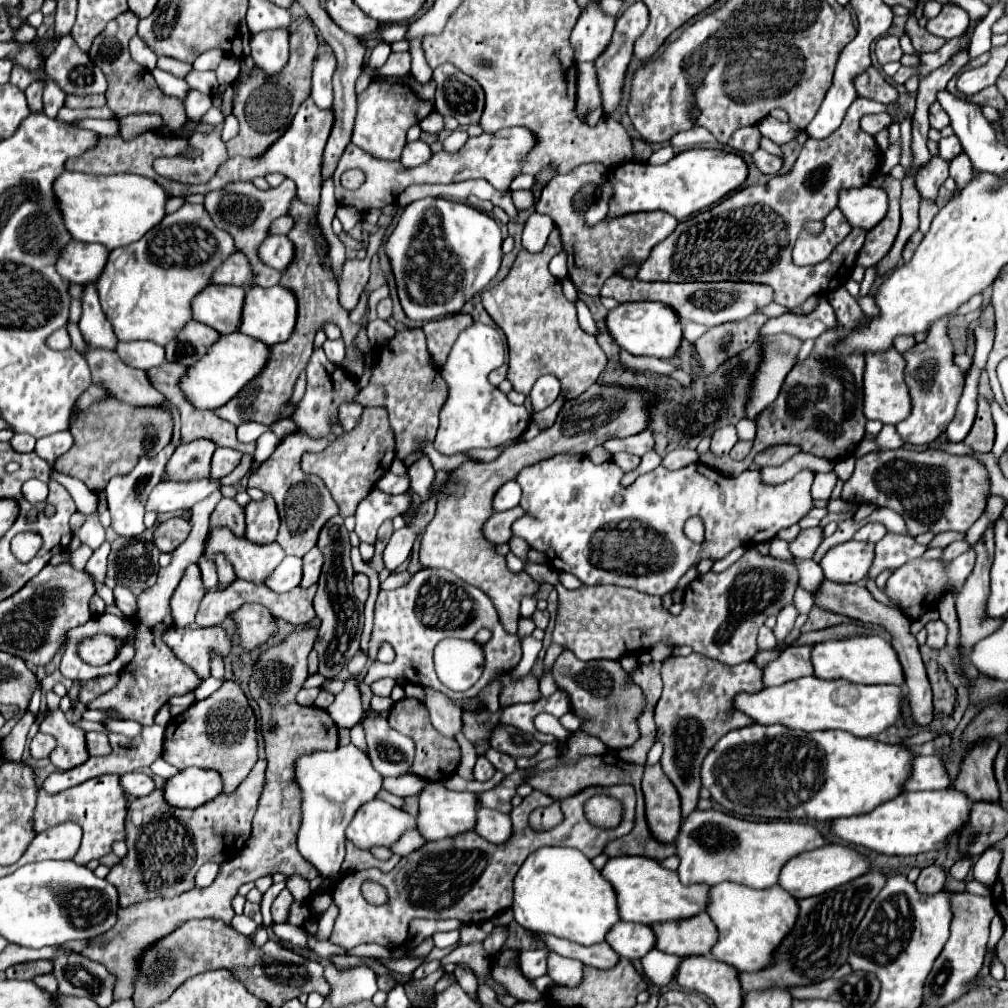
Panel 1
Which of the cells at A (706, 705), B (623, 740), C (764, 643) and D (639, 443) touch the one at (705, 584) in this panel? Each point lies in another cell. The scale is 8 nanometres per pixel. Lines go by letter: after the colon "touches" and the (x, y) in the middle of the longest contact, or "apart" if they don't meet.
A: touches (720, 661)
B: touches (589, 660)
C: touches (757, 636)
D: apart

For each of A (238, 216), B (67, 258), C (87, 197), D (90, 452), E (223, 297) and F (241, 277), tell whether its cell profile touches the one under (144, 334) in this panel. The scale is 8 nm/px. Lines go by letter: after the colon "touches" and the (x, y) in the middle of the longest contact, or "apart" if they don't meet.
A: touches (221, 228)
B: touches (103, 268)
C: touches (140, 237)
D: apart
E: touches (194, 299)
F: touches (221, 264)

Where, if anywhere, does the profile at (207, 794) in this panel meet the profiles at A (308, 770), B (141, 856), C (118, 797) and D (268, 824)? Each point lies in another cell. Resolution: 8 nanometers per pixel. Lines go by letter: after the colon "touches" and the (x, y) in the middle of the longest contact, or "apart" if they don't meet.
A: apart
B: touches (186, 807)
C: apart
D: apart

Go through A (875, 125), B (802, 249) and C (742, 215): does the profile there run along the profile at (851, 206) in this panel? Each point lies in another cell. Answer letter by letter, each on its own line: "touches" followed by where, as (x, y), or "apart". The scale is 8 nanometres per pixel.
A: apart
B: touches (845, 216)
C: touches (850, 189)

